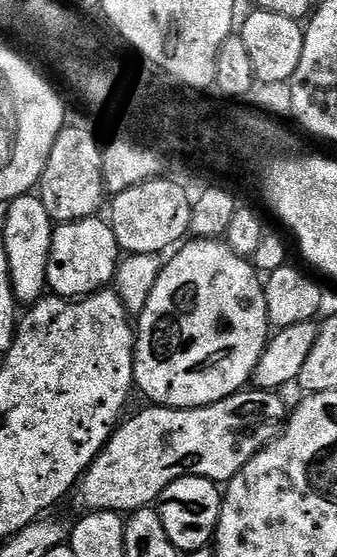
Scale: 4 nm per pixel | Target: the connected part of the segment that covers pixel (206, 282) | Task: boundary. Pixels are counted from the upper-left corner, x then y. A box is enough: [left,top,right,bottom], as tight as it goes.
[134,240,272,410]

